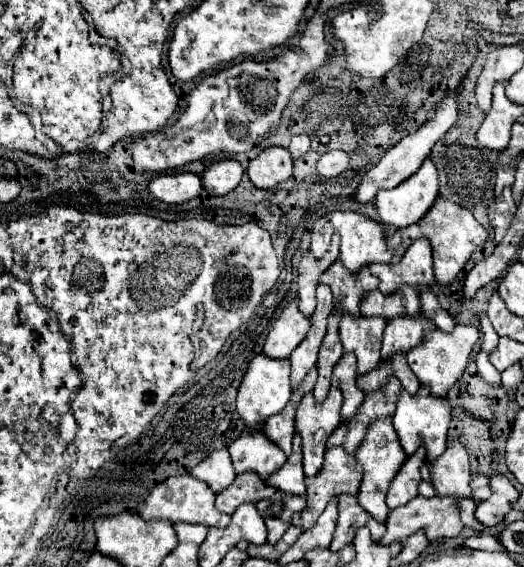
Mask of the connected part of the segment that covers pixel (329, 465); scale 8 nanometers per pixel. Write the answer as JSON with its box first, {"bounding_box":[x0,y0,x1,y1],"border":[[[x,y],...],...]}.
{"bounding_box":[293,447,361,531],"border":[[[333,447],[325,453],[325,463],[321,467],[321,471],[315,477],[305,477],[305,485],[307,485],[307,507],[293,517],[293,525],[301,527],[303,531],[311,529],[317,521],[317,517],[325,511],[327,503],[339,495],[357,495],[359,489],[359,481],[361,481],[361,467],[357,465],[355,457],[345,453],[341,447]]]}

